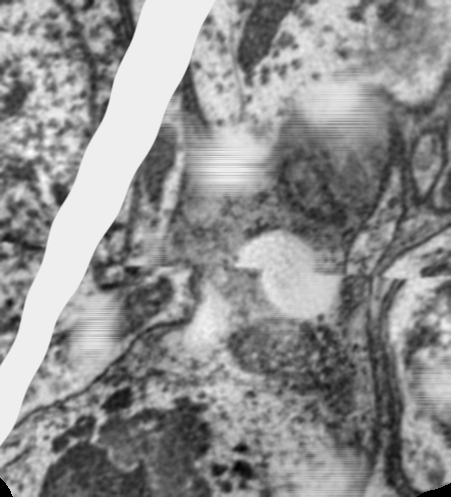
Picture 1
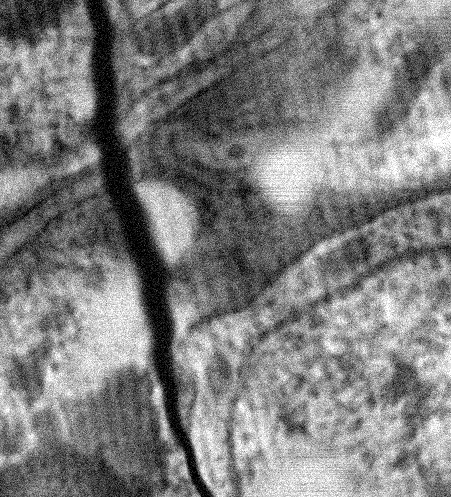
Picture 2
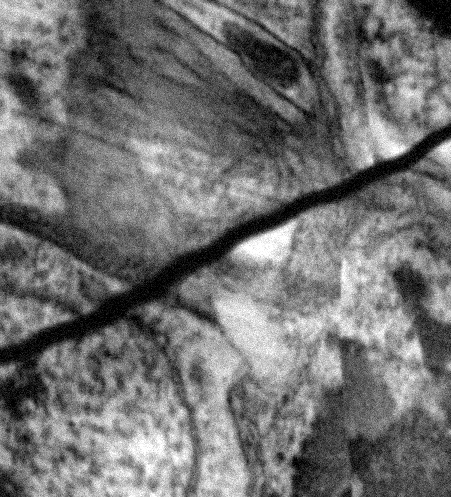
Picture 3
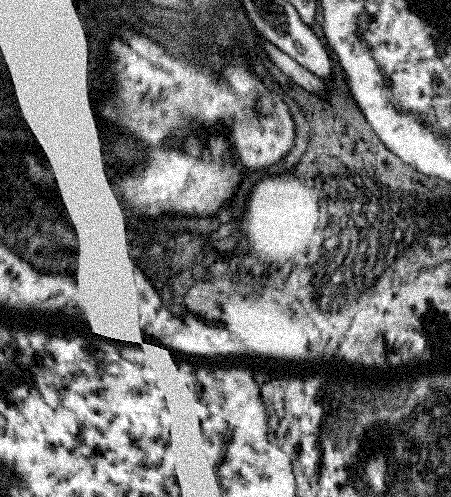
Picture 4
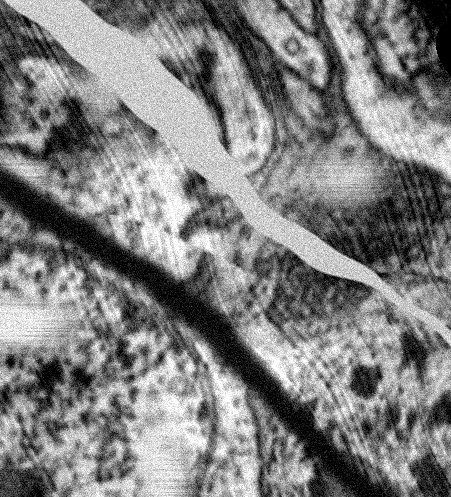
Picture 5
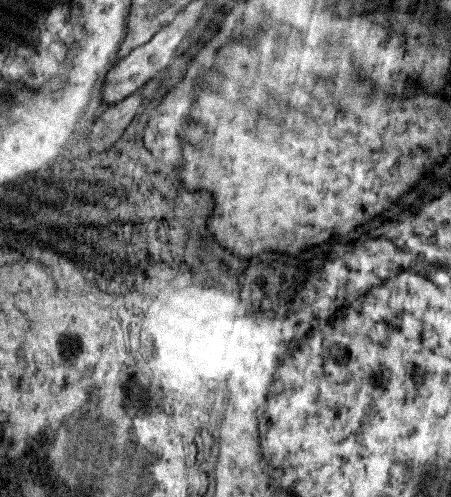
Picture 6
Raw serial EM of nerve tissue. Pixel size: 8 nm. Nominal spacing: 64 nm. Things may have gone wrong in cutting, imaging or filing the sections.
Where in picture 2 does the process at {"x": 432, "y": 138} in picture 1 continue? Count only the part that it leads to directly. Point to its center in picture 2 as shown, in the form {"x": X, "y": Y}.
{"x": 209, "y": 41}

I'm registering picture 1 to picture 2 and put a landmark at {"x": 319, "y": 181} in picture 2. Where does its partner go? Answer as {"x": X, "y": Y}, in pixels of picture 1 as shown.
{"x": 235, "y": 130}

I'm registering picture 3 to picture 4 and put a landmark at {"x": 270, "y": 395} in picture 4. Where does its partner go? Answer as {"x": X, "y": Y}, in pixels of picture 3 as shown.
{"x": 249, "y": 454}

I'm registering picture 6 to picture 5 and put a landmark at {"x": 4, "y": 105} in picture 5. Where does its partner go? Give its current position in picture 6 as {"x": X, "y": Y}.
{"x": 400, "y": 70}

